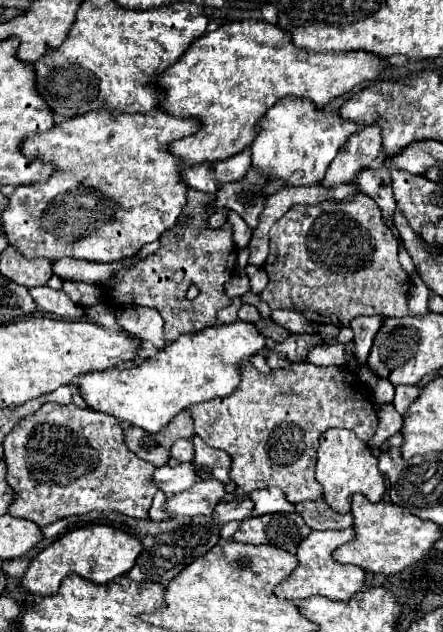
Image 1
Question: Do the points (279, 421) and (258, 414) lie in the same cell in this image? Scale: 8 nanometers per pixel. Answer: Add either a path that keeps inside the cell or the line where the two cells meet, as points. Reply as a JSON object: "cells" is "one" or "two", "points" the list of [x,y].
{"cells":"one","points":[[260,414]]}

